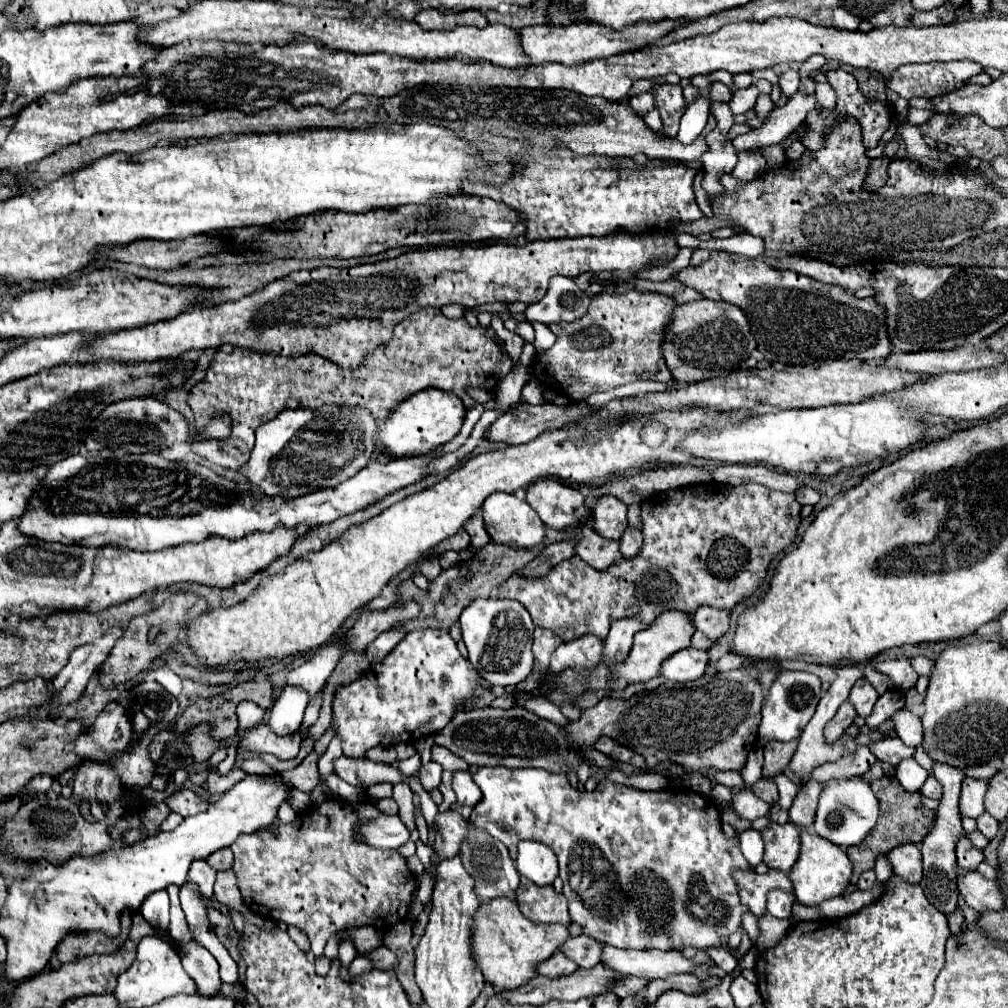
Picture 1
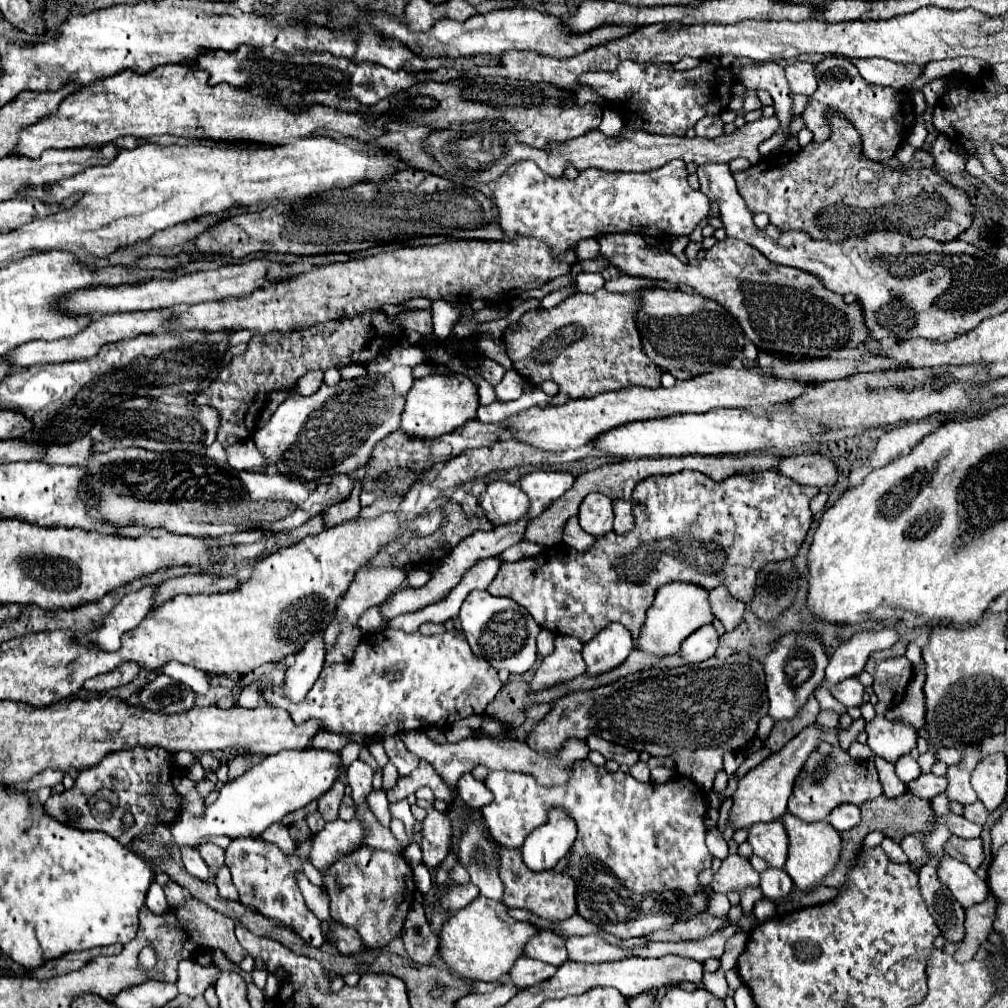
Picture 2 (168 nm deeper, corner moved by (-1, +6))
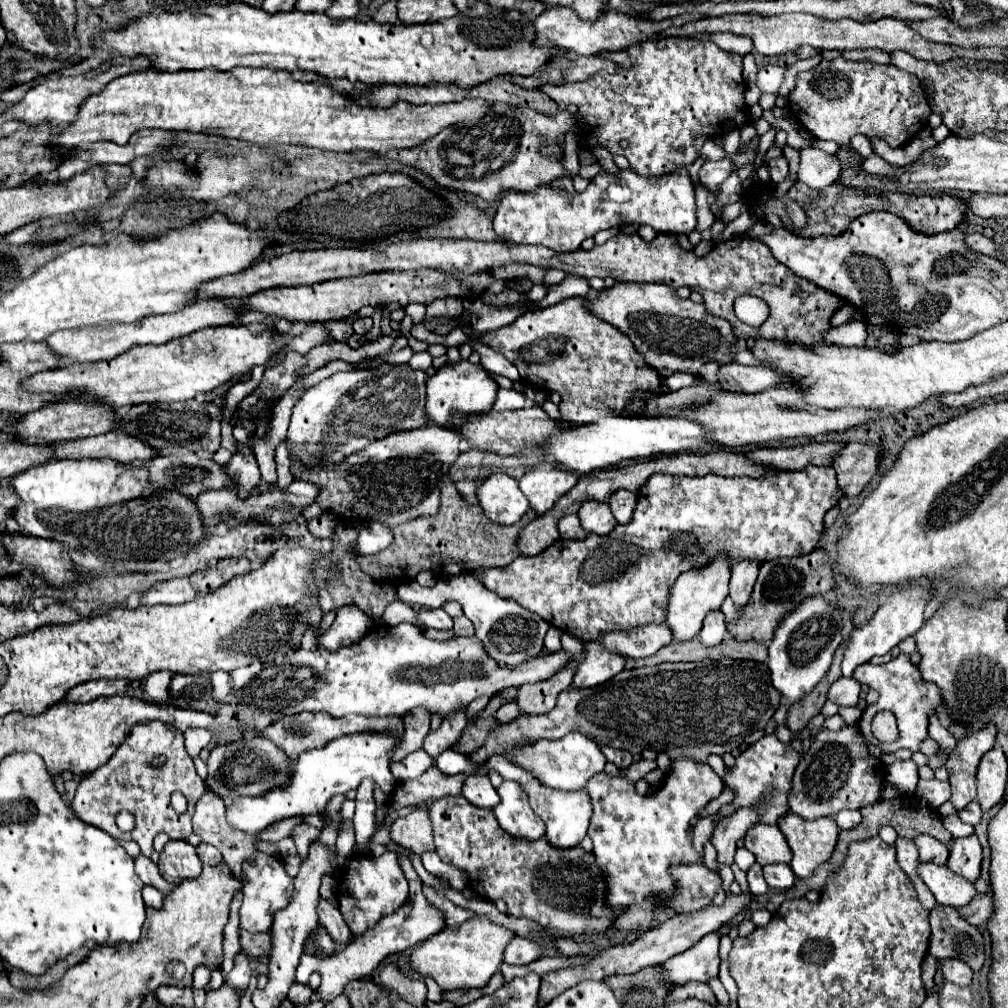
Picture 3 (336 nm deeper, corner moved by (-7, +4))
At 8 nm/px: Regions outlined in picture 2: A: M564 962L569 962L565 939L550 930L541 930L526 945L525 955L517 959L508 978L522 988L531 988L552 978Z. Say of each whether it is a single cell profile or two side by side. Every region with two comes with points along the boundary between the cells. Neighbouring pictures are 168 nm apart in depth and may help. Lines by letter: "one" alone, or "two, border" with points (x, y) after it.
A: two, border (525, 955), (542, 959), (557, 967)

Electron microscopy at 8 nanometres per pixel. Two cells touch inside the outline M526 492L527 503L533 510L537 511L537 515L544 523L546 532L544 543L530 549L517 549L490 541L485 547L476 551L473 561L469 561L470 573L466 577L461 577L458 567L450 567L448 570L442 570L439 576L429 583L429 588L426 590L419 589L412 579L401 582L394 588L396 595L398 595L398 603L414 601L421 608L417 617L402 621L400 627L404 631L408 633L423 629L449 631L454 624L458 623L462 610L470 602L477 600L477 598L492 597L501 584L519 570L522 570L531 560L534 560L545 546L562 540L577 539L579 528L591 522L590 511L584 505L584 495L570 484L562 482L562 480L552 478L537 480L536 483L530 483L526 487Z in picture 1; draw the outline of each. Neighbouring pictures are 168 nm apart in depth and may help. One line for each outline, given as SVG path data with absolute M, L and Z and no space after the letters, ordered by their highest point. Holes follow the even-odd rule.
M541 479L526 487L526 501L544 525L554 530L584 527L591 522L591 514L584 505L584 495L570 484L558 479Z
M544 525L544 528L546 532L545 541L538 547L517 549L506 547L505 544L493 543L493 541L488 542L485 547L476 551L474 560L469 561L470 573L466 577L461 577L458 567L450 567L448 570L442 570L439 576L429 583L429 588L426 590L419 589L412 579L407 579L401 582L400 585L395 586L394 590L398 595L398 603L414 601L421 608L421 612L418 613L417 617L412 618L412 620L402 621L400 627L408 633L423 629L449 631L454 624L458 623L462 610L470 602L477 600L477 598L492 597L501 584L519 570L522 570L531 560L534 560L545 546L562 540L577 539L579 536L578 527L568 527L567 530L562 531L554 530L554 528L547 525Z

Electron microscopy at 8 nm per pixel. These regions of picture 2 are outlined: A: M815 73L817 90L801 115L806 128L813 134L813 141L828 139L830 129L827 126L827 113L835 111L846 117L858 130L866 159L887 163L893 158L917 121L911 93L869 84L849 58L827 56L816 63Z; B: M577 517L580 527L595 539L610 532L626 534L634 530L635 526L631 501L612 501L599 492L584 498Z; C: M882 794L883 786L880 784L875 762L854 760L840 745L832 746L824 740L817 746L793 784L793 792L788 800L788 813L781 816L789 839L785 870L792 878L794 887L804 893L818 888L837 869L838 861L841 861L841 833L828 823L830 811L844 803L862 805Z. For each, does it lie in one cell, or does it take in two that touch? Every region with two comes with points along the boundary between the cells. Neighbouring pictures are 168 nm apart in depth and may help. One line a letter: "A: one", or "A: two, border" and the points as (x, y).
A: one
B: two, border (613, 501), (613, 516), (613, 531)
C: two, border (788, 813), (808, 822), (826, 819)

